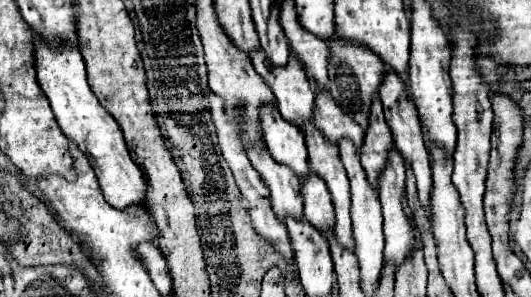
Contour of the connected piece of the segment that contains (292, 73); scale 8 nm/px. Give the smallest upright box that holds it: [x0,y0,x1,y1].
[250,48,314,128]

